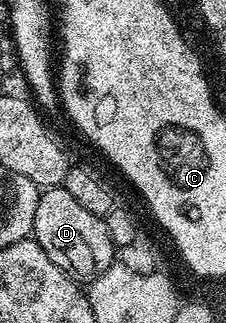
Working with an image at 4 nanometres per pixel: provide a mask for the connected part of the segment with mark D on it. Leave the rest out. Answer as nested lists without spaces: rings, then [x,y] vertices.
[[[49,187],[38,196],[35,207],[35,223],[32,240],[47,251],[51,263],[68,273],[74,279],[92,279],[98,277],[107,267],[114,264],[115,246],[107,231],[104,220],[81,206],[63,187]]]

